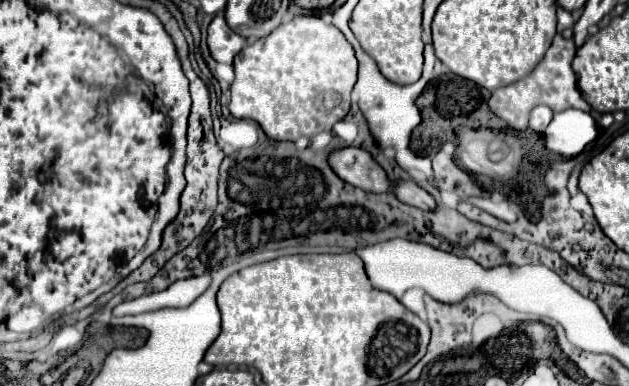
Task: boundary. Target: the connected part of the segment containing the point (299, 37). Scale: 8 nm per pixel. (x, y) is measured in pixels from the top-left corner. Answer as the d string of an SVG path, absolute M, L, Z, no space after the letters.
M297 16L291 22L281 24L279 28L275 28L269 36L265 36L265 38L257 40L255 44L243 48L243 52L235 56L235 80L231 84L231 104L229 104L229 110L231 110L231 114L235 118L249 118L249 120L259 122L259 126L263 128L263 132L271 140L293 140L295 142L301 136L315 136L319 132L329 132L335 122L345 118L345 114L349 112L349 96L351 96L355 80L357 80L357 58L355 58L353 46L347 42L347 38L335 26L325 24L319 16Z

